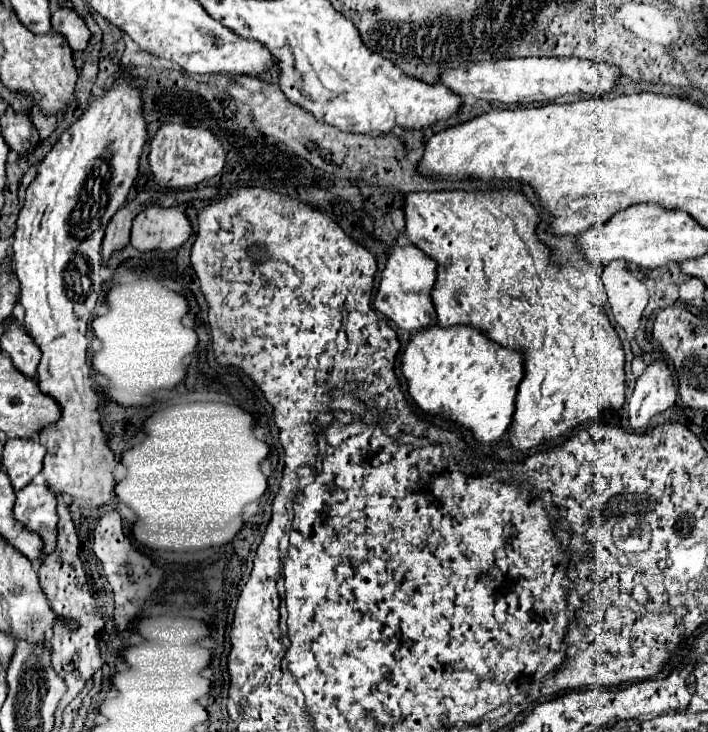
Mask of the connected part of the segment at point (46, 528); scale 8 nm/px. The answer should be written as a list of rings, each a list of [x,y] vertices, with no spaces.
[[[29,483],[17,493],[13,507],[15,519],[25,523],[31,531],[37,531],[45,541],[45,555],[55,549],[57,537],[57,499],[43,483]]]

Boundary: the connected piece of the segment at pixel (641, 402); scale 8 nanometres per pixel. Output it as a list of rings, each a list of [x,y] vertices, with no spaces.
[[[651,363],[637,379],[635,391],[629,397],[629,421],[635,433],[643,433],[651,419],[675,405],[677,389],[667,363]]]

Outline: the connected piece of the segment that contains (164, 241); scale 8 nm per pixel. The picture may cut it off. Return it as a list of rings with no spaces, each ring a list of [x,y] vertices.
[[[149,207],[133,221],[131,245],[139,251],[175,249],[181,247],[193,233],[187,213],[177,207]]]

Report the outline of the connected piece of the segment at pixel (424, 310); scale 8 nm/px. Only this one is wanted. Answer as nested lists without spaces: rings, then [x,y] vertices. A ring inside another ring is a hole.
[[[409,245],[407,249],[395,249],[389,255],[387,265],[381,273],[379,291],[375,295],[373,305],[379,313],[389,317],[397,327],[409,333],[415,333],[427,325],[437,323],[433,301],[431,301],[433,285],[435,285],[435,261],[433,259],[429,259],[421,249],[413,245]]]

